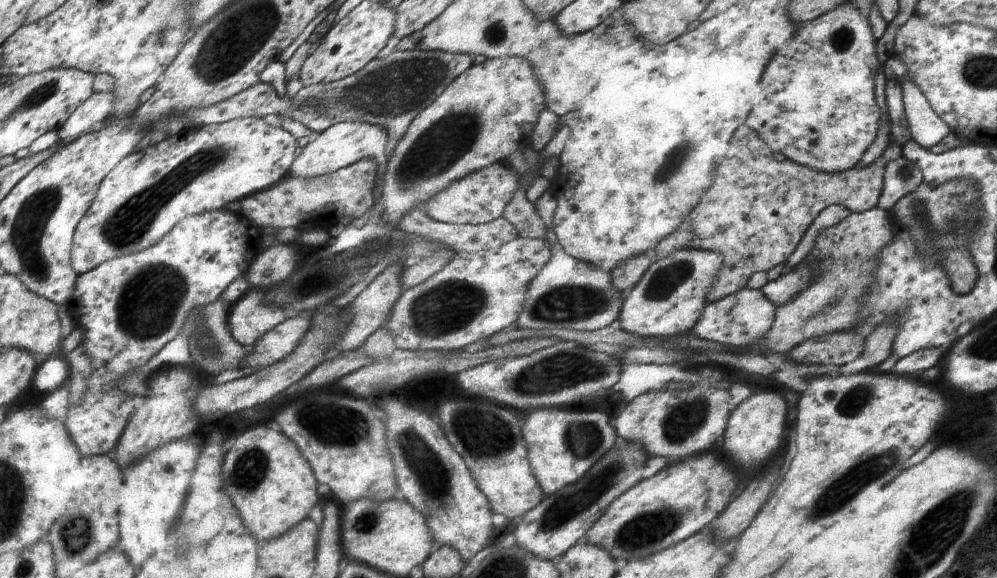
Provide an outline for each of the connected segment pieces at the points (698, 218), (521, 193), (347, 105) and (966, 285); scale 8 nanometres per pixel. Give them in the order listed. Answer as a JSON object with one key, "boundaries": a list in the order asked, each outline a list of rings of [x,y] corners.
{"boundaries":[[[[744,124],[738,127],[730,139],[726,158],[722,160],[714,175],[713,185],[704,192],[704,204],[696,208],[682,224],[675,228],[666,240],[662,240],[654,251],[656,256],[668,258],[676,251],[685,248],[708,249],[721,253],[723,266],[719,270],[719,278],[711,288],[709,301],[716,302],[730,294],[734,295],[746,284],[750,274],[766,272],[770,268],[782,264],[796,250],[798,244],[812,224],[812,221],[830,205],[845,206],[852,213],[870,211],[877,206],[882,187],[884,186],[884,171],[887,162],[882,156],[866,168],[847,170],[842,173],[823,173],[796,164],[790,159],[774,160],[770,146],[758,136],[757,132]]],[[[518,186],[514,199],[507,204],[504,218],[508,219],[518,231],[518,236],[528,238],[545,238],[547,228],[538,216],[535,206],[527,199],[527,193]]],[[[394,50],[391,52],[385,52],[381,56],[376,56],[376,58],[372,59],[370,63],[367,64],[366,67],[361,68],[359,71],[356,71],[354,74],[351,74],[350,76],[344,77],[343,79],[332,81],[331,83],[316,83],[311,85],[306,85],[300,88],[300,90],[297,92],[297,94],[294,97],[289,97],[286,94],[283,96],[279,96],[275,89],[272,86],[269,86],[265,83],[256,84],[255,87],[247,88],[244,90],[244,92],[239,92],[238,95],[231,96],[230,99],[226,99],[222,103],[218,103],[203,109],[194,109],[193,111],[190,111],[188,113],[185,113],[184,116],[190,116],[192,117],[194,124],[196,126],[200,125],[215,125],[215,124],[222,124],[226,121],[231,121],[232,119],[243,119],[248,117],[260,117],[263,119],[265,116],[268,116],[268,114],[277,114],[281,118],[289,118],[293,121],[298,121],[300,124],[303,124],[306,126],[306,128],[310,128],[314,132],[314,135],[317,133],[321,133],[329,129],[333,124],[346,122],[346,121],[358,121],[361,123],[370,123],[373,125],[380,125],[383,126],[385,129],[390,131],[393,134],[393,142],[391,143],[391,147],[393,147],[393,144],[395,143],[395,135],[400,136],[400,138],[405,134],[406,130],[408,130],[408,126],[410,126],[410,122],[424,110],[428,105],[435,102],[435,100],[442,94],[443,90],[457,77],[462,74],[469,66],[472,65],[473,62],[473,56],[469,54],[464,53],[449,53],[444,51],[434,51],[434,50],[410,50],[410,51],[400,51],[400,50]]],[[[962,177],[929,187],[924,181],[892,206],[889,214],[899,221],[913,240],[920,259],[933,257],[947,274],[954,292],[968,294],[976,284],[978,273],[970,252],[973,232],[979,227],[981,192],[970,177]]]]}

